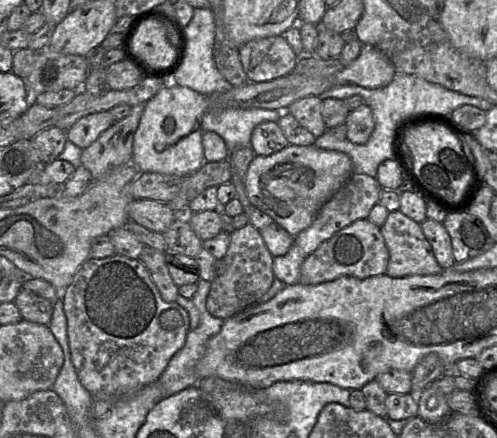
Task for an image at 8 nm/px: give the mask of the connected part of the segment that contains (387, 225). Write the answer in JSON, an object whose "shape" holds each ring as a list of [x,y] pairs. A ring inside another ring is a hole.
{"shape":[[[400,210],[389,212],[380,230],[389,252],[389,262],[385,272],[388,276],[401,278],[411,275],[436,275],[444,270],[436,261],[421,225]]]}

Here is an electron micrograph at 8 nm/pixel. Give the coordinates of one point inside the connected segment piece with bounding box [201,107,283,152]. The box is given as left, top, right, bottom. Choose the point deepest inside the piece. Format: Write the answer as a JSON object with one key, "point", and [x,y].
{"point":[234,125]}

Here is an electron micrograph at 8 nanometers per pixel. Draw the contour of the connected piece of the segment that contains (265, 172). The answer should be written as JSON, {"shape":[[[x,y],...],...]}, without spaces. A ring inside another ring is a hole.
{"shape":[[[289,144],[271,155],[255,155],[246,175],[246,192],[253,206],[268,214],[292,236],[314,220],[321,207],[354,173],[349,155],[313,145]]]}

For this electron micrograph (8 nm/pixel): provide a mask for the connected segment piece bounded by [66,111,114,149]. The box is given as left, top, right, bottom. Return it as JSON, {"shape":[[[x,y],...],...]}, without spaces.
{"shape":[[[110,111],[92,113],[77,120],[66,131],[66,136],[76,146],[85,149],[113,123],[114,119]]]}

